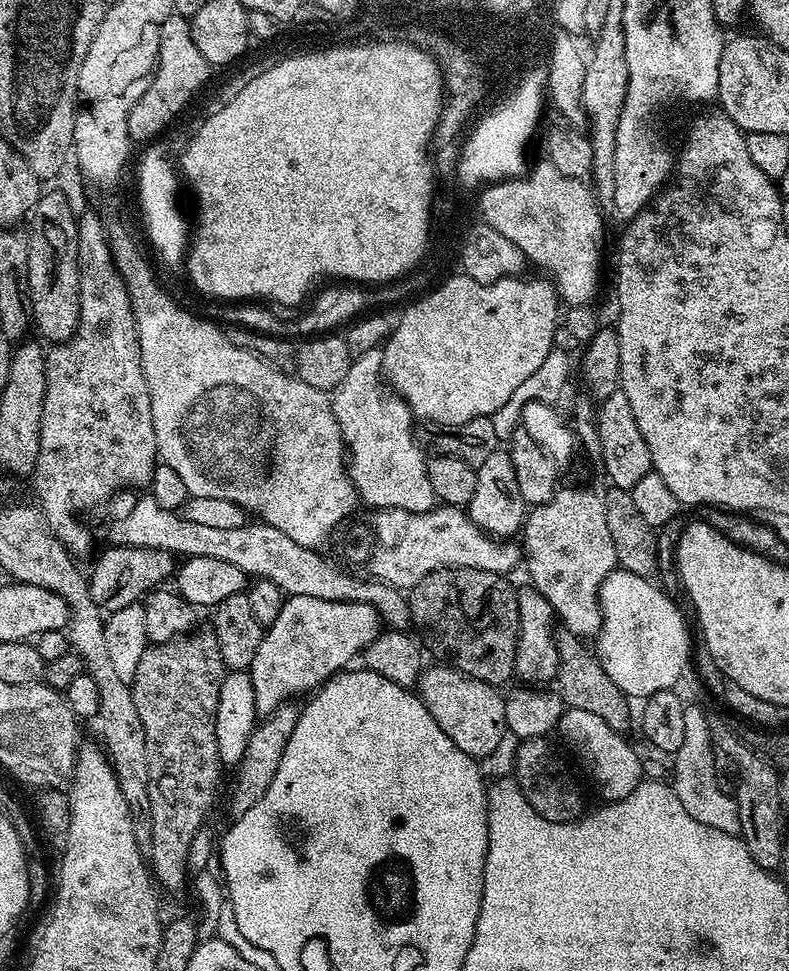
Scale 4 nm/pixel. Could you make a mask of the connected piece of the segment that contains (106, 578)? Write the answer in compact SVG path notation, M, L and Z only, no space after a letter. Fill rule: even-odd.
M125 544L108 546L93 566L92 572L87 573L90 586L90 598L105 613L122 610L122 606L130 606L143 601L153 588L163 585L164 580L177 571L178 560L175 555L158 548L135 548Z

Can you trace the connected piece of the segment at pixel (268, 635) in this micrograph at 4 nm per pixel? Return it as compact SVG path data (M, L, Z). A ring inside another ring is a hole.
M288 596L285 599L282 610L278 610L278 618L274 618L274 622L267 625L264 629L264 637L258 646L258 654L254 654L254 662L251 666L252 681L254 682L254 706L256 707L257 717L263 718L269 716L274 710L278 710L278 706L293 701L296 697L311 693L313 690L325 684L328 679L336 675L337 672L347 669L353 663L352 659L359 657L364 649L374 642L382 631L382 617L376 608L370 604L362 602L350 602L349 600L327 600L326 598L306 598L305 596Z

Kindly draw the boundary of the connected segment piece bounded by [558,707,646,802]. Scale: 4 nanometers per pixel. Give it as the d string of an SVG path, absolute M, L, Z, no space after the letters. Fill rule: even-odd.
M565 707L558 725L558 732L564 735L565 742L584 759L584 764L588 767L597 790L604 795L605 801L626 798L626 794L630 794L639 786L641 780L645 779L646 772L639 754L624 741L625 737L621 733L606 726L606 722L598 718L598 714Z

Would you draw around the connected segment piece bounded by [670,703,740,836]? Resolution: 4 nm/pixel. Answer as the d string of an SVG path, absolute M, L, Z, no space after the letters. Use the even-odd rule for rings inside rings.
M689 703L684 709L682 718L682 746L674 754L676 760L672 764L672 789L678 794L678 802L682 802L682 810L690 814L690 818L698 818L702 826L714 826L714 830L722 830L722 834L740 835L740 819L736 809L736 801L731 795L724 793L720 780L716 777L717 749L712 742L712 720L696 704Z

